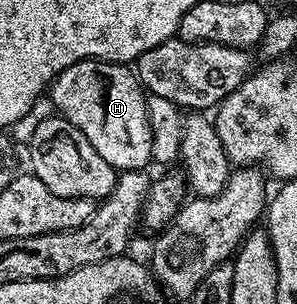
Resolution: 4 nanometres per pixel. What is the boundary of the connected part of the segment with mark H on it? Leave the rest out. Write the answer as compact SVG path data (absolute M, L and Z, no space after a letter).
M90 59L79 61L55 76L49 86L49 97L50 93L54 112L73 123L73 127L93 143L97 155L116 171L146 170L152 164L147 97L138 76L126 64Z

